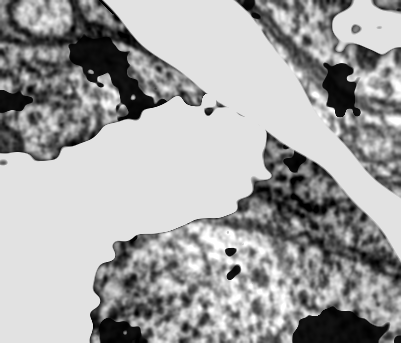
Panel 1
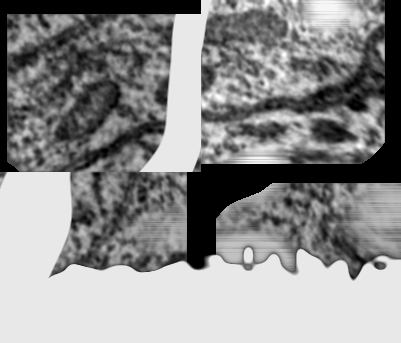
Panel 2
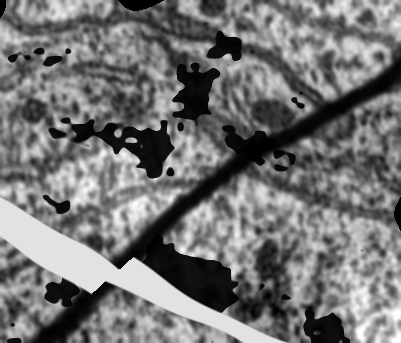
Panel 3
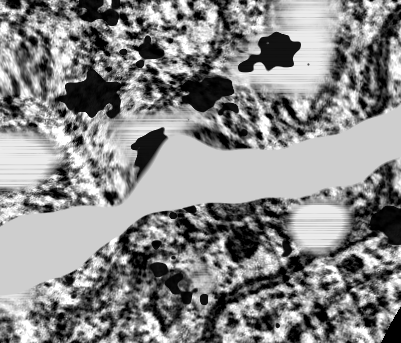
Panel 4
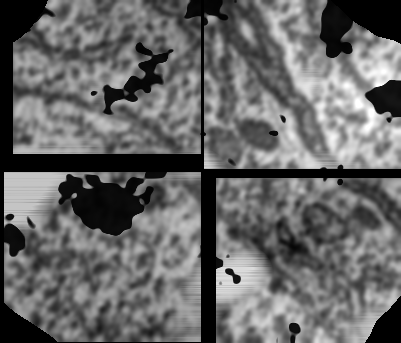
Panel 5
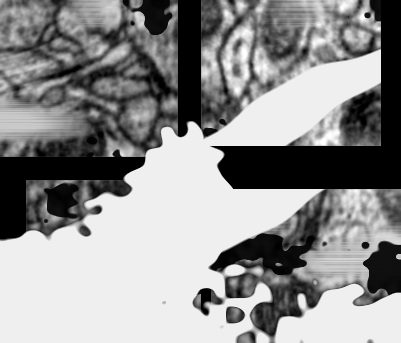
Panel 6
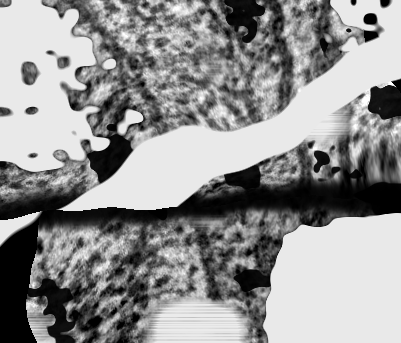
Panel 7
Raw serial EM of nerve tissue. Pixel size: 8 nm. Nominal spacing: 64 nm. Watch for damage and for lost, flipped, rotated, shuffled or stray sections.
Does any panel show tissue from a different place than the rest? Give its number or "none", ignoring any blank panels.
6

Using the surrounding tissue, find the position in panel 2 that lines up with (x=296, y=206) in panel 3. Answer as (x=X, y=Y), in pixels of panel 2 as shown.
(x=70, y=20)

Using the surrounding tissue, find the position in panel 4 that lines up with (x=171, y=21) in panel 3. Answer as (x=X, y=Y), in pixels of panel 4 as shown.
(x=360, y=231)

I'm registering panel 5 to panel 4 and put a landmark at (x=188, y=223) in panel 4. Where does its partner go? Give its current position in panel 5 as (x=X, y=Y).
(x=260, y=197)

